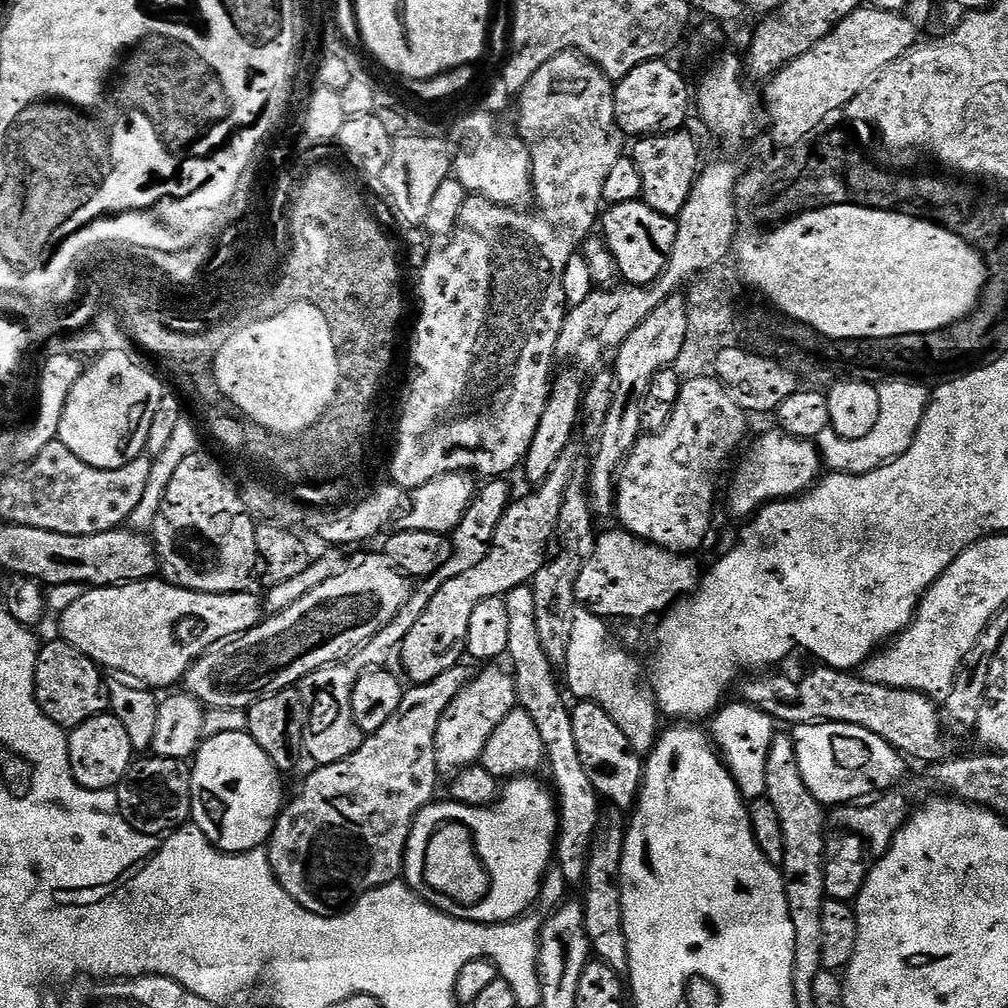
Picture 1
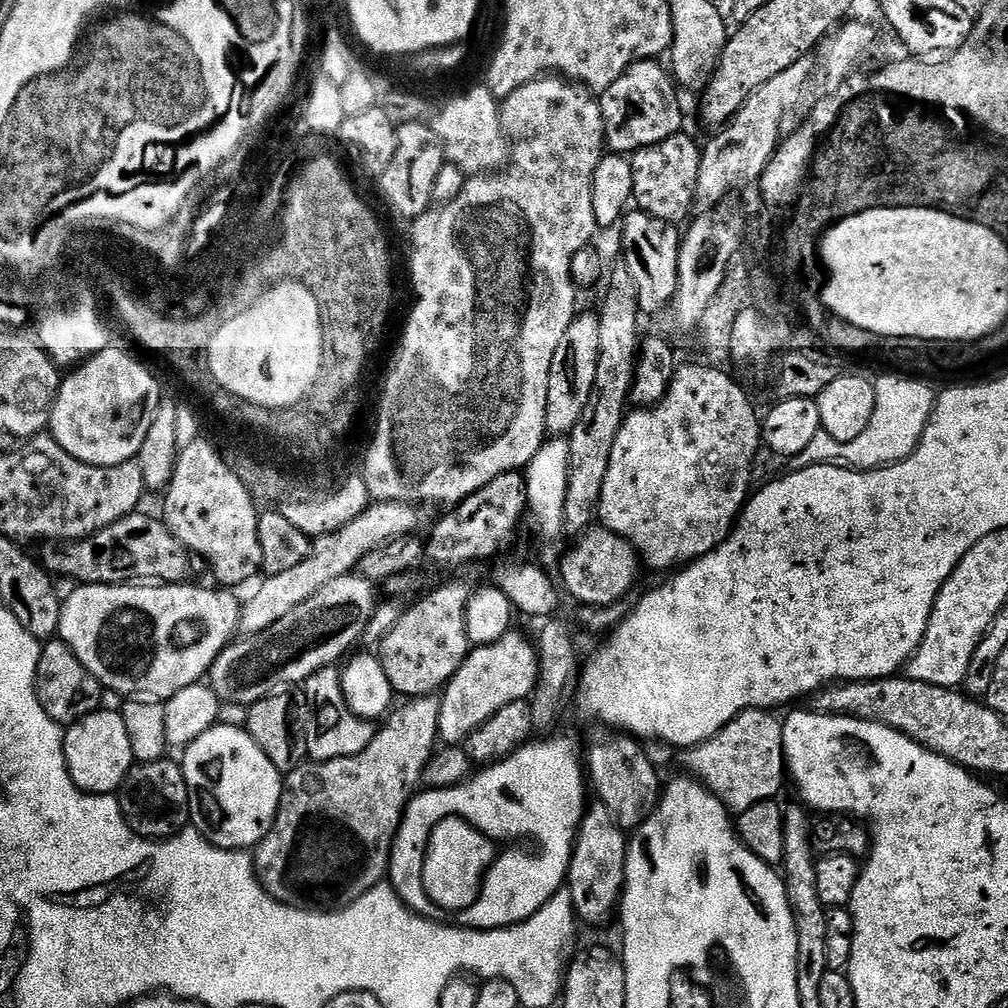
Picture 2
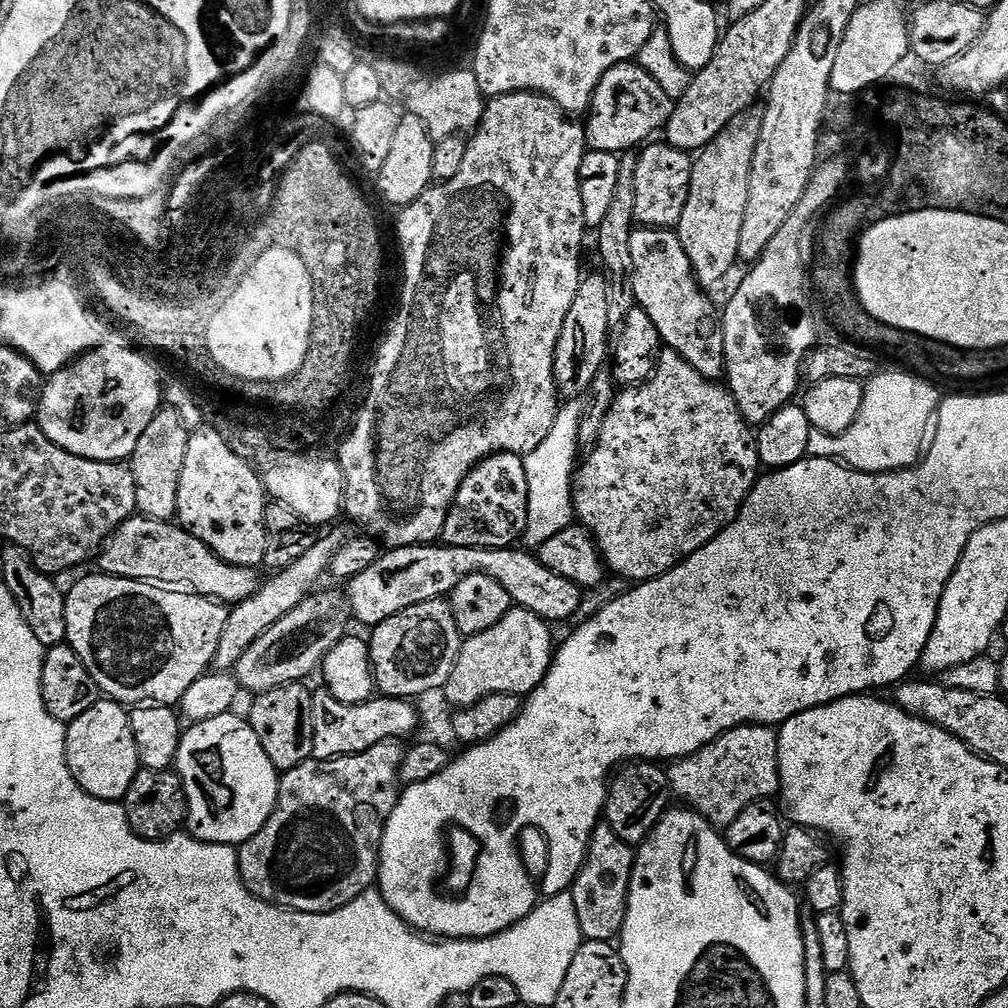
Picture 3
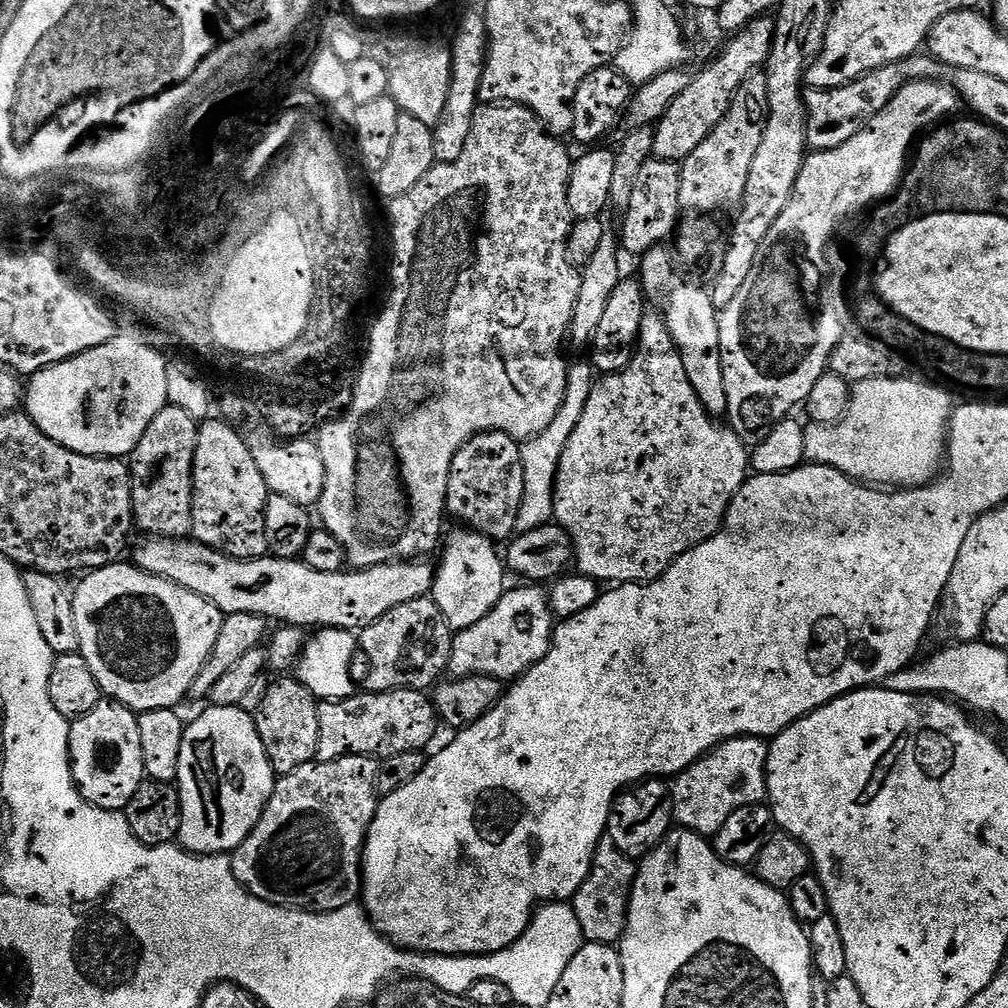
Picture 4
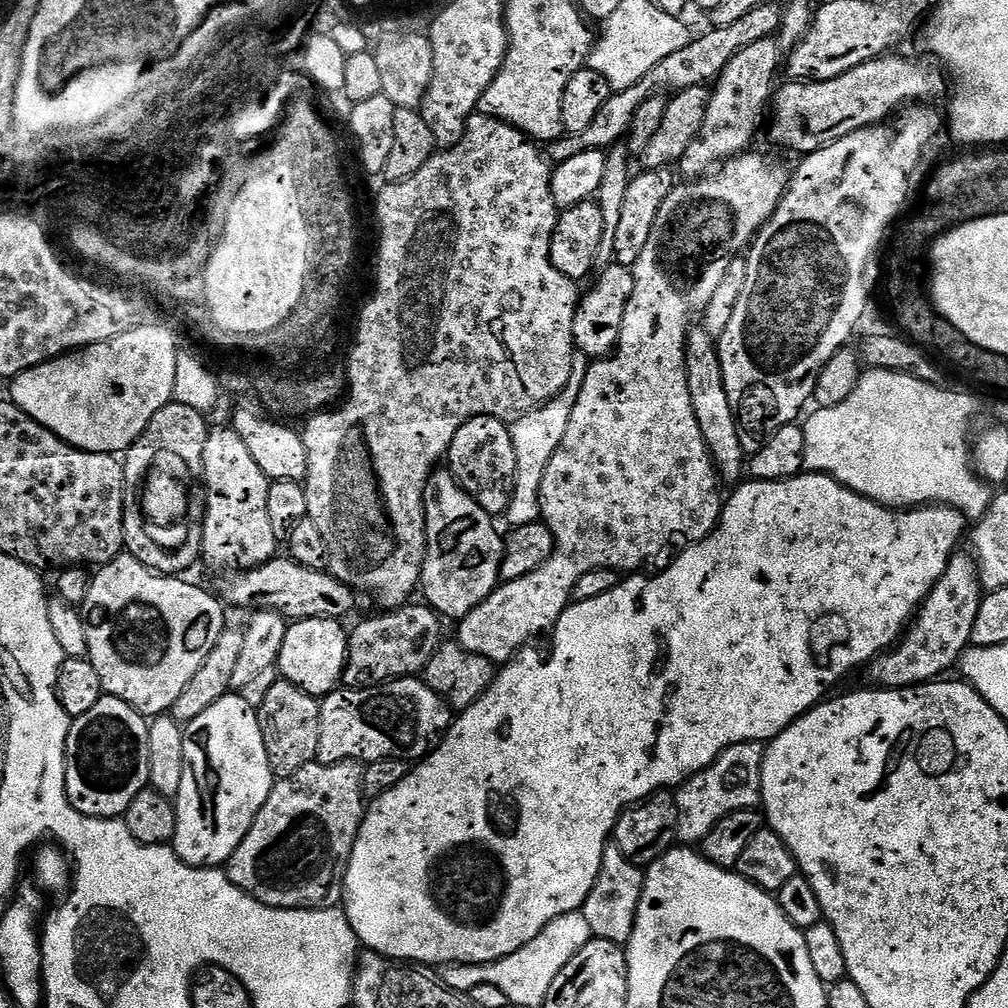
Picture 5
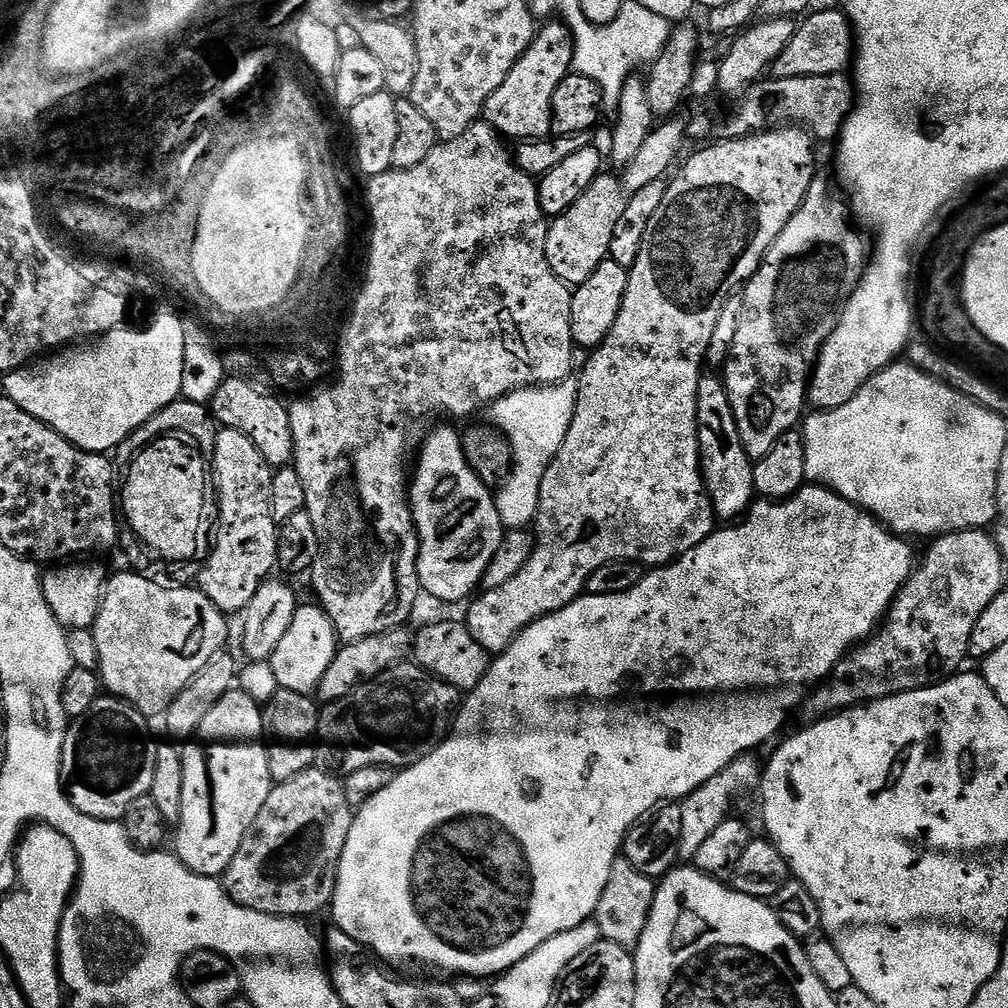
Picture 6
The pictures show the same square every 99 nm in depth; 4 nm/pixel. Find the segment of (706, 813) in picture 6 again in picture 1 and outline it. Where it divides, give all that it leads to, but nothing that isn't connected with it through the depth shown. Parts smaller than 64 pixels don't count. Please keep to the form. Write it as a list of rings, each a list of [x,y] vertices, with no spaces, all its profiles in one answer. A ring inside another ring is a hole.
[[[743,700],[725,703],[711,719],[710,732],[713,743],[735,779],[742,797],[746,800],[761,799],[766,788],[766,754],[776,733],[776,722],[752,704]]]

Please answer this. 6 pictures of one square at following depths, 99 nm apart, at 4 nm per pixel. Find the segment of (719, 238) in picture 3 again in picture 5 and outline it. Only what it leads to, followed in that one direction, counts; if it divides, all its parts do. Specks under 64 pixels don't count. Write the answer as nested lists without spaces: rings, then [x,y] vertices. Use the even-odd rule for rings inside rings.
[[[775,39],[754,42],[746,46],[746,50],[738,50],[738,54],[726,62],[726,70],[722,70],[711,89],[700,135],[690,142],[690,150],[686,150],[680,159],[678,172],[685,181],[695,182],[707,177],[713,170],[751,149],[748,147],[755,142],[760,123],[763,120],[765,123],[766,113],[774,99],[776,71],[779,68],[781,71],[782,49]]]

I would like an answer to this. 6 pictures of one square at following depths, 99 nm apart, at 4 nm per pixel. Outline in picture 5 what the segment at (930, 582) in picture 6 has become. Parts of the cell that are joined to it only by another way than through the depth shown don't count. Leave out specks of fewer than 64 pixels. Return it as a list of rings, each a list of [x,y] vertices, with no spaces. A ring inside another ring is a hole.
[[[971,555],[953,556],[942,578],[930,590],[911,624],[898,643],[877,656],[867,665],[866,673],[877,689],[910,688],[943,677],[957,667],[958,661],[972,643],[974,618],[978,618],[978,606],[982,599],[980,570]]]

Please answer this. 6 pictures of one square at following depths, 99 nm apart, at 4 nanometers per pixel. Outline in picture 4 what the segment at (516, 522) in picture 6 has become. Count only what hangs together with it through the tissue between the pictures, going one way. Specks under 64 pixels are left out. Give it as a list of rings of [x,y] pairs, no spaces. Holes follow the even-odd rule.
[[[588,362],[573,363],[568,378],[568,389],[558,414],[554,414],[554,422],[550,422],[550,426],[546,426],[546,430],[542,430],[542,434],[538,434],[533,440],[523,441],[521,458],[525,474],[525,494],[517,518],[517,529],[520,532],[529,532],[543,524],[553,523],[554,482],[558,474],[558,462],[562,458],[562,450],[566,450],[566,442],[570,442],[570,434],[574,434],[574,426],[578,426],[578,418],[582,418],[582,409],[586,407],[586,398],[590,398],[593,383],[593,365]]]

